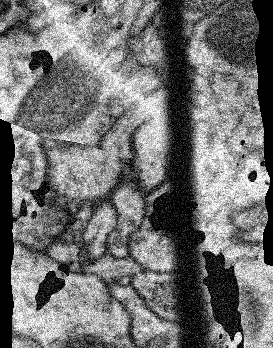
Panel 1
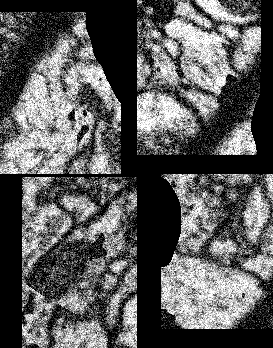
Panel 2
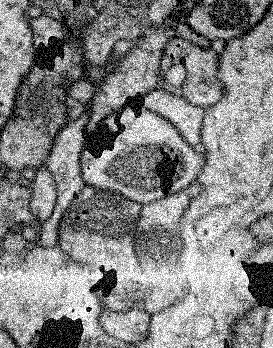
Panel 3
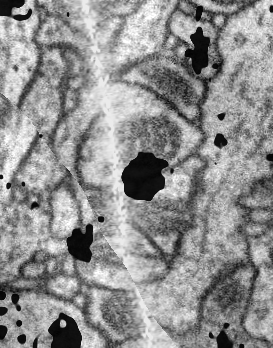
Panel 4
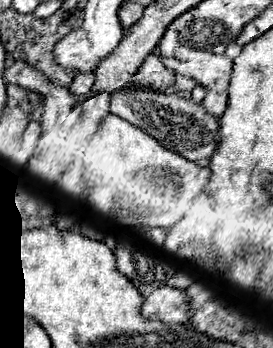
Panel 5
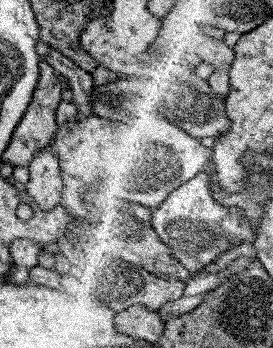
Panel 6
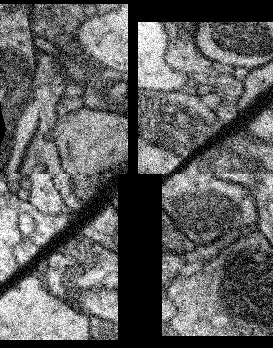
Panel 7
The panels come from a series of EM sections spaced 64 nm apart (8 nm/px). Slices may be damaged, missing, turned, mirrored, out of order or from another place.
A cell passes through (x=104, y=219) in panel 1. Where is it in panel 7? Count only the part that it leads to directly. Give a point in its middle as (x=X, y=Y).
(x=47, y=193)

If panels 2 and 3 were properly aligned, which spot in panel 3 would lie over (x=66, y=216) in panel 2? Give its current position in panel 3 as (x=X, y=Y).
(x=30, y=37)

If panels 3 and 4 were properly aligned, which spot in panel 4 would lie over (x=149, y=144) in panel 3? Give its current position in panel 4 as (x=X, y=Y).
(x=149, y=117)

